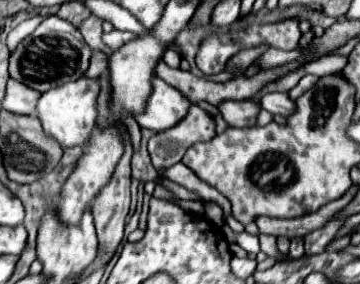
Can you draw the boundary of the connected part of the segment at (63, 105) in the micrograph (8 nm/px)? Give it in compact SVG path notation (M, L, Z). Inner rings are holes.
M82 76L76 82L52 88L50 92L44 92L38 100L38 116L46 134L56 138L64 148L84 146L84 142L90 138L90 130L96 128L98 94L100 94L100 78L86 78L86 76Z

